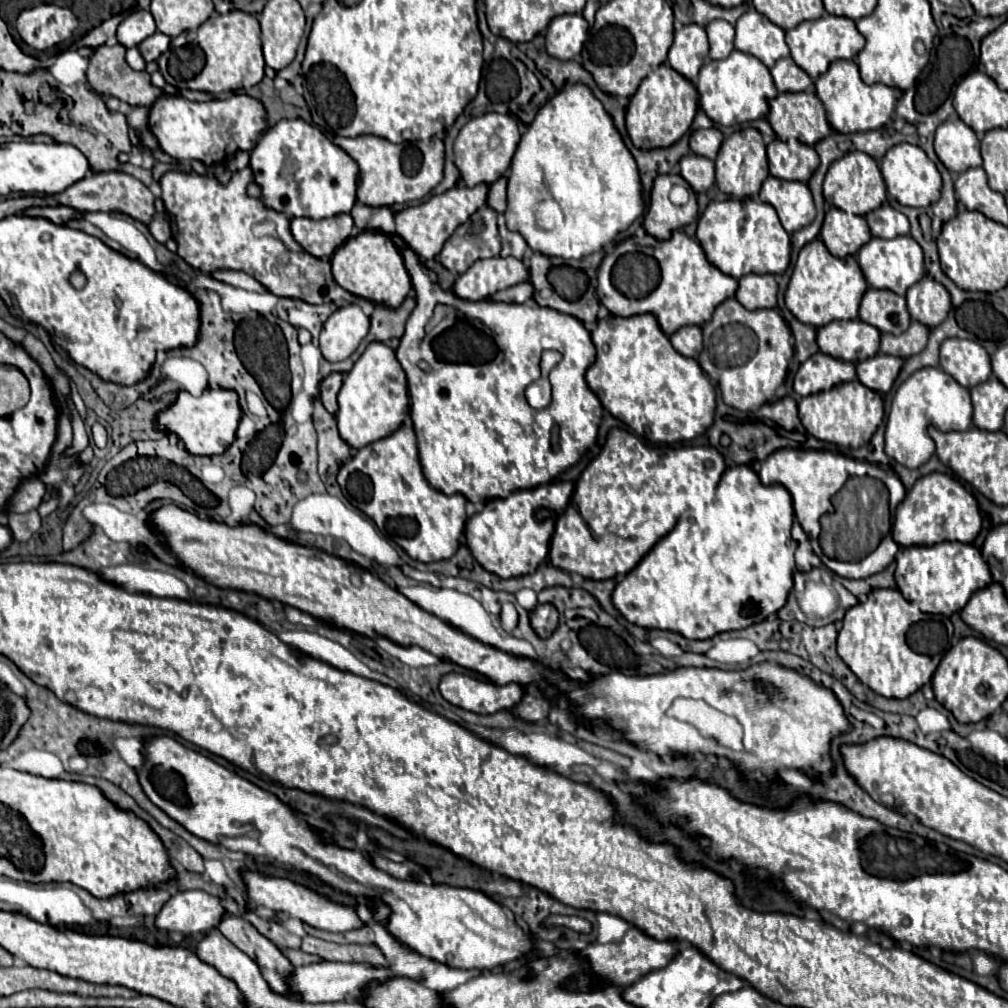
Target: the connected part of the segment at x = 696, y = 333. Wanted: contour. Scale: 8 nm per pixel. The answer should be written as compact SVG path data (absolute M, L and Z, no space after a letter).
M696 325L682 327L674 335L670 335L670 343L680 355L698 359L700 351L702 351L702 329Z

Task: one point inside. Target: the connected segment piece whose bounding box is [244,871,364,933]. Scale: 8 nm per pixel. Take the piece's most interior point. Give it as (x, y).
(282, 895)

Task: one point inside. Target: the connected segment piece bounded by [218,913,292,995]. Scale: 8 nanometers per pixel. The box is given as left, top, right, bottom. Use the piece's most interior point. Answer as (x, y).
(275, 968)

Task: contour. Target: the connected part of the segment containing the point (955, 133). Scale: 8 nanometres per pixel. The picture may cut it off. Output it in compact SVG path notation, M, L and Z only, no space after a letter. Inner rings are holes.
M952 115L936 129L934 151L948 171L962 173L970 167L980 167L980 141L976 133L958 117Z

